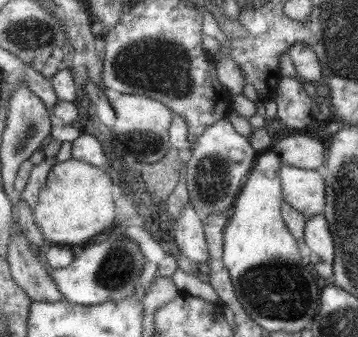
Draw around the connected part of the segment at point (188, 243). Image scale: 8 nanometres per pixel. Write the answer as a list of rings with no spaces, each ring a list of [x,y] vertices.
[[[189,203],[179,213],[174,226],[174,239],[182,255],[195,261],[197,264],[206,262],[209,258],[208,243],[202,219],[199,218],[193,204]]]

